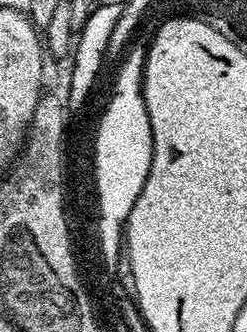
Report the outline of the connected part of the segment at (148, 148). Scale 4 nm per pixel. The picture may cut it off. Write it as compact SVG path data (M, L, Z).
M130 44L123 64L119 67L119 76L115 79L115 92L99 119L99 127L95 127L93 134L99 139L99 191L103 191L103 235L111 246L118 246L121 241L121 232L124 230L129 213L145 185L145 177L149 177L151 158L153 157L153 133L149 125L149 113L143 100L143 69L147 57L148 44Z

